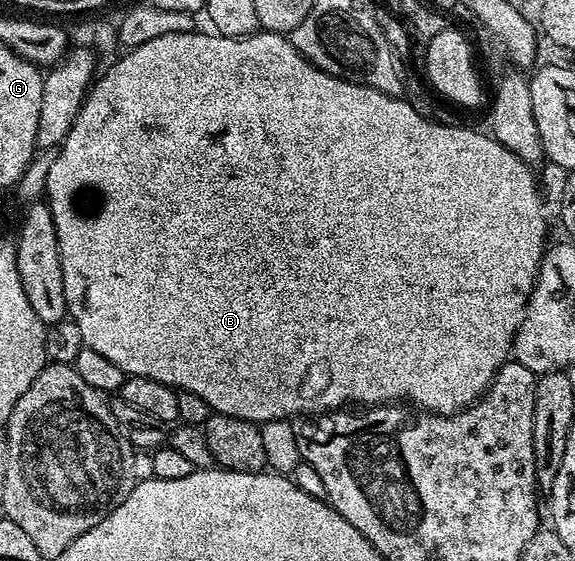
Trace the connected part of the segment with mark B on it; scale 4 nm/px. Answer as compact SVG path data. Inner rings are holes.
M208 30L162 34L158 38L150 38L150 42L142 42L142 46L128 48L125 53L104 77L101 75L89 88L88 99L81 106L78 118L74 118L70 134L66 134L64 143L59 145L60 153L50 165L44 183L44 192L52 215L57 218L68 216L66 259L62 266L62 280L66 290L68 316L76 323L76 328L84 339L81 340L83 347L98 350L98 354L102 354L102 358L108 359L109 362L114 362L114 366L118 366L118 370L122 370L125 377L141 376L162 380L171 388L198 394L202 402L212 405L213 413L249 420L251 424L257 426L271 420L300 418L305 414L323 414L329 410L343 409L345 406L384 406L389 402L417 404L412 406L425 413L451 416L453 412L462 412L472 407L492 387L492 380L496 377L498 369L509 363L512 339L516 337L516 331L524 317L532 287L536 285L540 259L544 257L546 251L544 239L548 236L548 220L544 217L544 204L536 193L533 169L528 164L497 142L487 131L475 132L472 128L459 128L456 124L439 124L436 120L427 120L414 105L407 104L400 96L387 96L373 88L339 80L318 70L318 66L311 64L292 45L291 39L285 38L279 32L261 30L253 36L242 38L217 36Z

